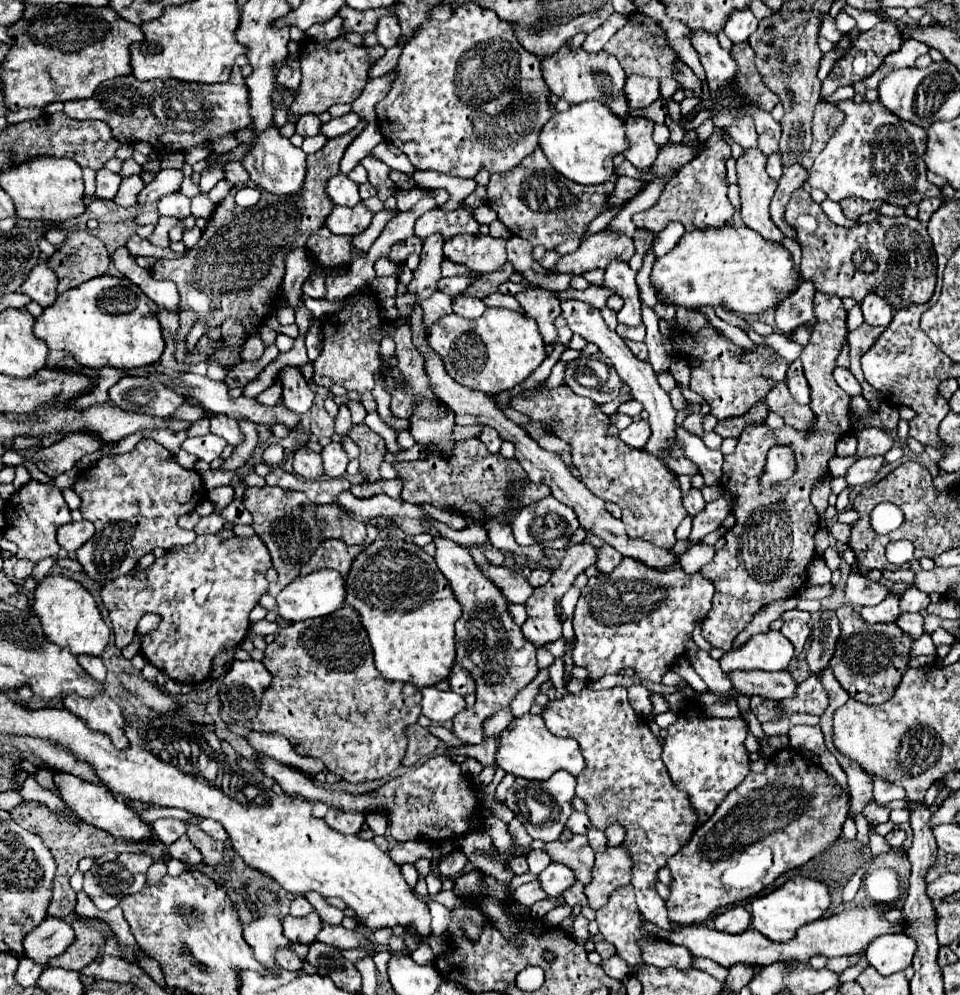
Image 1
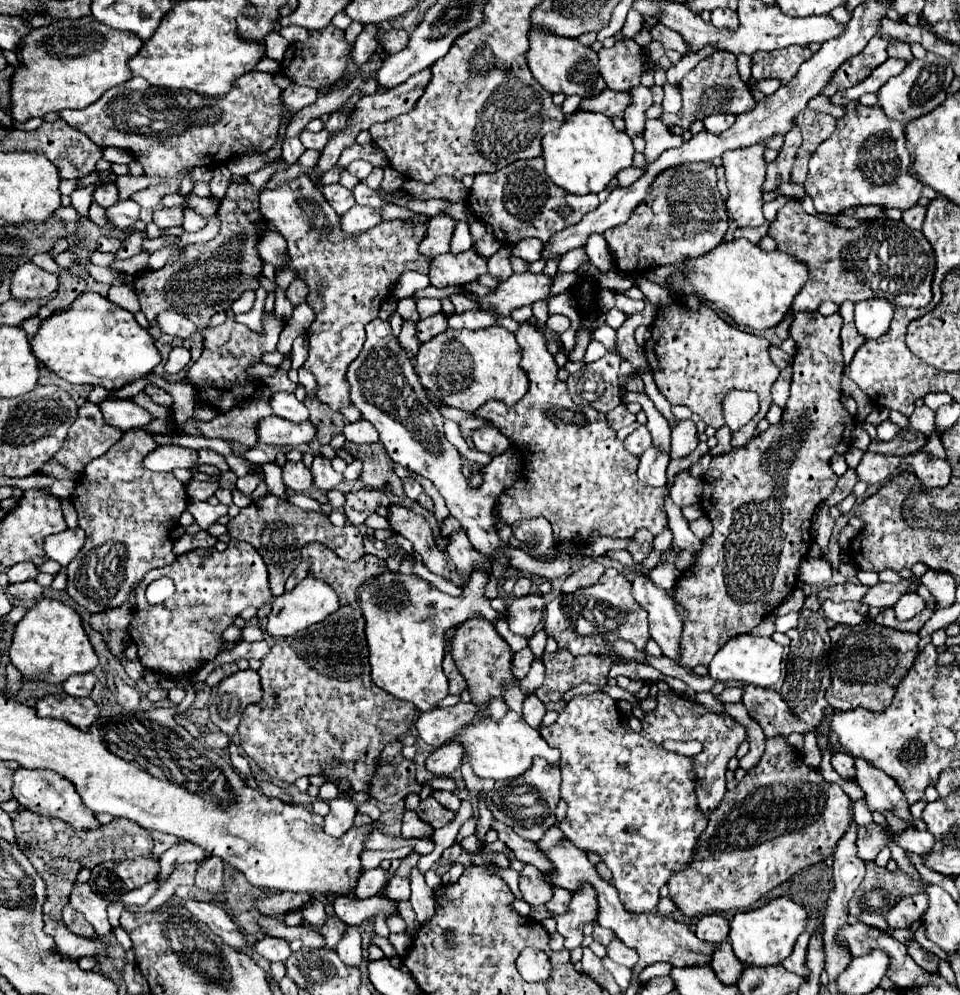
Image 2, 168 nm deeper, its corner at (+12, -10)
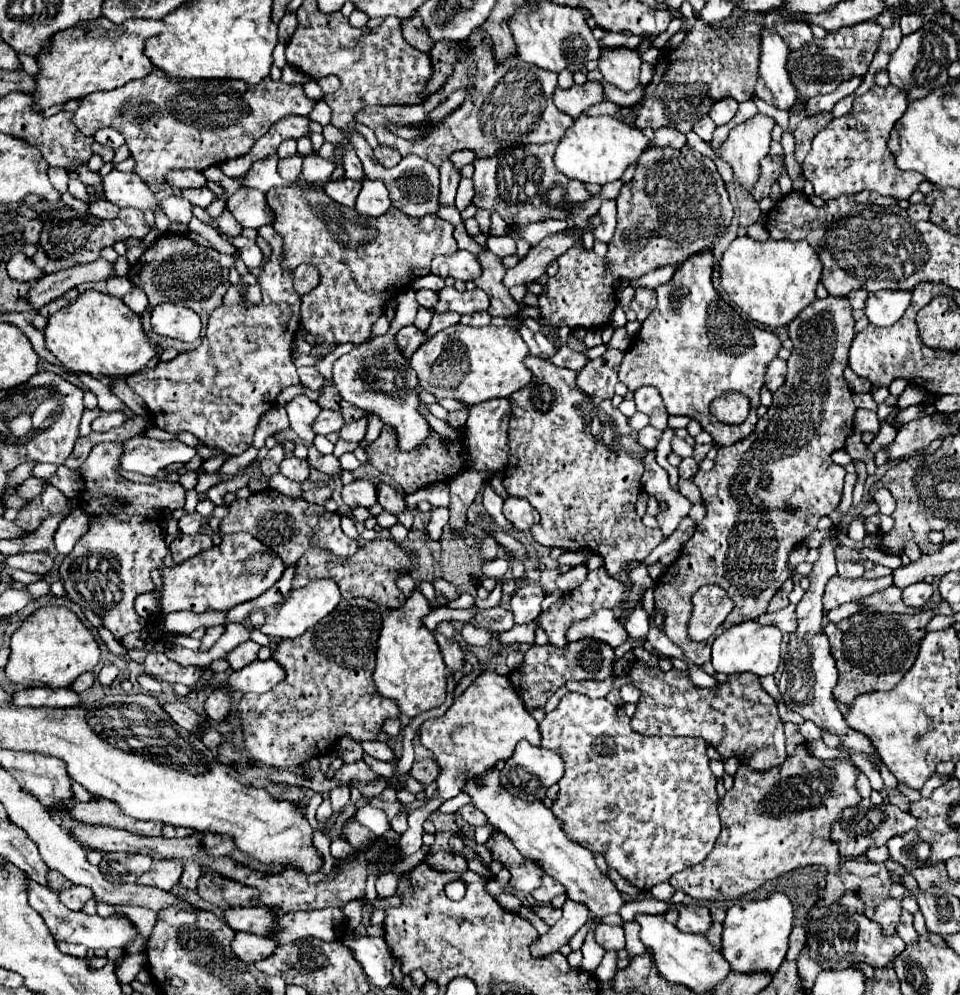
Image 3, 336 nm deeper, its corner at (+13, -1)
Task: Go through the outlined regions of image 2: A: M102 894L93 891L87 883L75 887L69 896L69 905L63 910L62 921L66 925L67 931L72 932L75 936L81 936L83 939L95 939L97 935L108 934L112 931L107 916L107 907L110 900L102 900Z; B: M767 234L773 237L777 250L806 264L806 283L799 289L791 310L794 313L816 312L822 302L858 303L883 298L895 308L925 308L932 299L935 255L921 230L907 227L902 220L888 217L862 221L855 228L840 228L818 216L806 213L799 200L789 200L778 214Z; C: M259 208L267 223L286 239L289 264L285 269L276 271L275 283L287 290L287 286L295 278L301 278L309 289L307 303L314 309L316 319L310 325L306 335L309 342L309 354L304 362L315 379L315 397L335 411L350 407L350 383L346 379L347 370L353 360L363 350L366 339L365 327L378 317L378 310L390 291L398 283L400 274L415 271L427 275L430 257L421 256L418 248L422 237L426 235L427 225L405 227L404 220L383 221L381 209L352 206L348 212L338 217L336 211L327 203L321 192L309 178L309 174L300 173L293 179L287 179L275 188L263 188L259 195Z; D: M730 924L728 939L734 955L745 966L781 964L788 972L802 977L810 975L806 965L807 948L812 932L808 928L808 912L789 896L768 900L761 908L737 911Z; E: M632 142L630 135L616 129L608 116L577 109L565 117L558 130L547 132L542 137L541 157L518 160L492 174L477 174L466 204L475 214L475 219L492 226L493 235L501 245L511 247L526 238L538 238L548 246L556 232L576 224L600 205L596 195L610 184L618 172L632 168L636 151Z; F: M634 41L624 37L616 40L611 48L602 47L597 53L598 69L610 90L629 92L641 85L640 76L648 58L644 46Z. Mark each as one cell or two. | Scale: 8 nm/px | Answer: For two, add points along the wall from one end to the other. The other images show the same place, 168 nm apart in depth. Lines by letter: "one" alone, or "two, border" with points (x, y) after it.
A: two, border (68, 905), (79, 911), (97, 934)
B: one
C: two, border (339, 217), (338, 226), (348, 238), (354, 238), (377, 223), (382, 222)
D: two, border (808, 930), (805, 930), (795, 940), (792, 950), (781, 963)
E: two, border (541, 157), (545, 173), (564, 190), (574, 194), (596, 194)
F: one

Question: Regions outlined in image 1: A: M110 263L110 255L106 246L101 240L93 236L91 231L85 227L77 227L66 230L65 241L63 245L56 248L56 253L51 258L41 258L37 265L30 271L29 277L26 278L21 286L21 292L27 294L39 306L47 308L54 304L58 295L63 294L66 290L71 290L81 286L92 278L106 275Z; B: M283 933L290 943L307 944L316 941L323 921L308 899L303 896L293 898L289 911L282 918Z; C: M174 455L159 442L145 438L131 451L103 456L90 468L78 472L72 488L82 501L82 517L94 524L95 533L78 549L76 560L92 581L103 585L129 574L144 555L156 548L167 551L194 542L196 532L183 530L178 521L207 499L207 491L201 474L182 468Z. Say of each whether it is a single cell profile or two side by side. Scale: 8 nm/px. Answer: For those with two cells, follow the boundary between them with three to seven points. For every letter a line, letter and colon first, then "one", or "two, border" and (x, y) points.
A: two, border (47, 259), (46, 264), (57, 276), (56, 291), (59, 294)
B: two, border (288, 911), (295, 916), (302, 916), (313, 911)
C: one

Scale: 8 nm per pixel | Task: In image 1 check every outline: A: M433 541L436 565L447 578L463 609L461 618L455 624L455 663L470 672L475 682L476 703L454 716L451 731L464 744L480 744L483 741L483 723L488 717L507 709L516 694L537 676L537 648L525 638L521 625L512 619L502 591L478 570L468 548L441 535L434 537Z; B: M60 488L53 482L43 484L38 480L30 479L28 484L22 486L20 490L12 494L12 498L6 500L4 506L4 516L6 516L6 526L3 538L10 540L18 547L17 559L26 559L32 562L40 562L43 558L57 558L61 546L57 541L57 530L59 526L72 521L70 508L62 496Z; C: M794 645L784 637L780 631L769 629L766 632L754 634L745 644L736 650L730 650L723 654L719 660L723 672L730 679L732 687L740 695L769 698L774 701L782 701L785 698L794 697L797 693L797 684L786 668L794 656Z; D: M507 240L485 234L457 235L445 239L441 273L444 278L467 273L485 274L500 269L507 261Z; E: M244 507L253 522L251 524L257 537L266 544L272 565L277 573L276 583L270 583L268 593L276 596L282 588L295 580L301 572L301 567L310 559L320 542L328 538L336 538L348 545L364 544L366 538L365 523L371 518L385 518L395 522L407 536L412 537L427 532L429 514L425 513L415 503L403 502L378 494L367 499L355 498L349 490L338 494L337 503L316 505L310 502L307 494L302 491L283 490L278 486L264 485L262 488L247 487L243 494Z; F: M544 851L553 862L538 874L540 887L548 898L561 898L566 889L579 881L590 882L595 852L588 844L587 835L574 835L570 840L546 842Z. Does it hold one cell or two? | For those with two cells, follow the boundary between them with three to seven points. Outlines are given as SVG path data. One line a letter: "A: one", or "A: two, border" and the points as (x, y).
A: one
B: one
C: two, border (785, 671), (737, 669), (726, 673)
D: two, border (445, 259), (460, 264), (469, 271)
E: two, border (336, 503), (354, 517), (365, 522)
F: two, border (553, 862), (558, 861), (565, 864), (573, 872), (577, 880)

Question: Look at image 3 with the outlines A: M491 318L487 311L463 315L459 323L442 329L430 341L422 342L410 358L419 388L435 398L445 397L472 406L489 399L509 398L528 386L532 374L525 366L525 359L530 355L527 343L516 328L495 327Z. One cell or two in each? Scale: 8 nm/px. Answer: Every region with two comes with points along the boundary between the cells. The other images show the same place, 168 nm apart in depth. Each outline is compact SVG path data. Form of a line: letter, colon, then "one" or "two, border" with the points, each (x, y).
A: two, border (459, 323), (471, 326), (490, 324)

